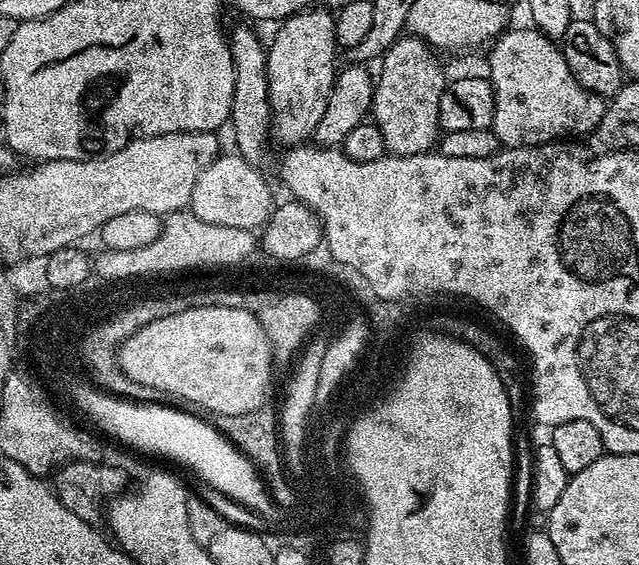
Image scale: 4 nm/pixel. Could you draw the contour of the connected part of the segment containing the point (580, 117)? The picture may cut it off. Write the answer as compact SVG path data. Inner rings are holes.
M508 28L490 47L486 71L494 92L494 120L490 129L501 147L576 140L600 123L606 109L605 99L574 80L563 49L542 31Z

